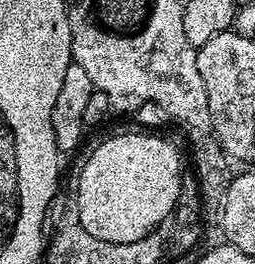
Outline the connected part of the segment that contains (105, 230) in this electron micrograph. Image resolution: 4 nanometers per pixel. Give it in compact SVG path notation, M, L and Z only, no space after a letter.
M120 133L106 138L85 159L74 188L82 227L106 243L138 243L170 215L178 199L181 172L180 153L164 137Z

